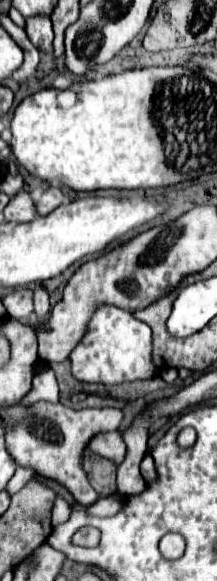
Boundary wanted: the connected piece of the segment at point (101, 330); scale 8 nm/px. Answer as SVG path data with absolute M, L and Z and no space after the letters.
M102 305L102 309L98 309L90 319L86 337L82 337L78 347L70 353L72 375L80 381L104 385L138 381L140 375L154 375L150 353L152 353L150 327L146 323L136 321L130 311Z

